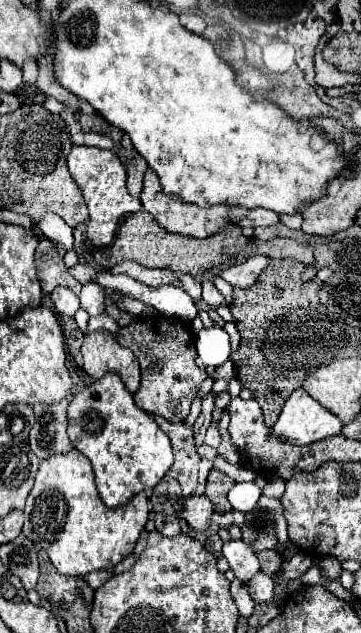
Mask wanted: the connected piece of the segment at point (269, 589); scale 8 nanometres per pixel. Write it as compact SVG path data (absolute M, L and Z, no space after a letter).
M257 572L257 576L253 576L247 582L247 588L249 588L249 596L253 598L255 604L267 604L267 602L271 602L273 590L275 590L273 576L267 576L263 572Z

